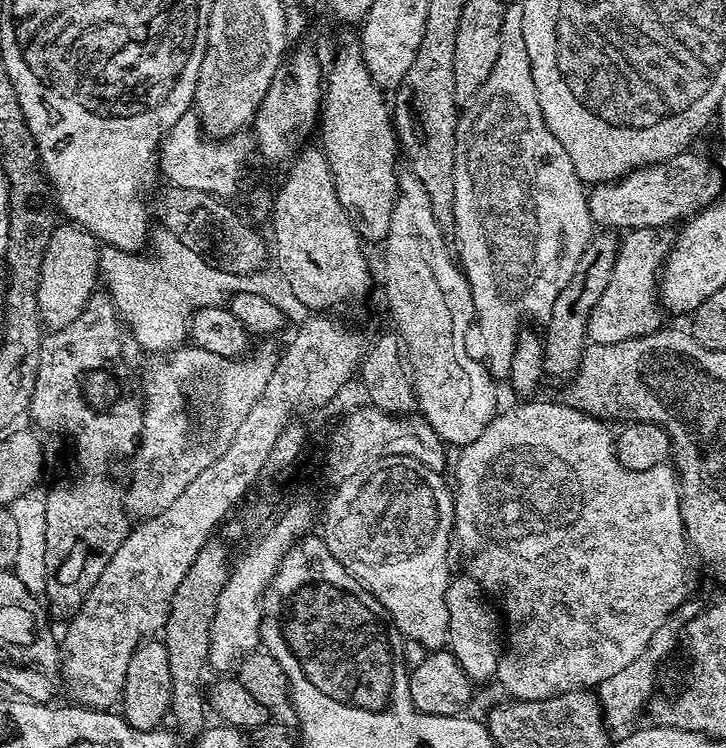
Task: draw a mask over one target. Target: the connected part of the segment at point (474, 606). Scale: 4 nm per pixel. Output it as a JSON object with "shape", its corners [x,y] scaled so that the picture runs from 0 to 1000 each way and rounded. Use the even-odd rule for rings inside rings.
{"shape":[[[635,767],[634,771],[618,774],[614,799],[614,816],[617,817],[617,860],[616,865],[628,876],[634,889],[652,912],[661,909],[678,909],[683,902],[683,892],[689,884],[691,870],[691,824],[685,809],[669,795],[658,777],[650,770]]]}

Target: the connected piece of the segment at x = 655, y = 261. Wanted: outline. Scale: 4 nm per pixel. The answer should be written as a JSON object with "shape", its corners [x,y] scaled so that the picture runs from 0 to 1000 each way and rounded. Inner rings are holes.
{"shape":[[[873,305],[858,311],[840,382],[829,388],[829,398],[824,398],[810,426],[809,453],[814,459],[850,460],[904,443],[906,433],[898,426],[904,422],[904,406],[906,412],[906,376],[927,322],[920,313],[906,305]]]}

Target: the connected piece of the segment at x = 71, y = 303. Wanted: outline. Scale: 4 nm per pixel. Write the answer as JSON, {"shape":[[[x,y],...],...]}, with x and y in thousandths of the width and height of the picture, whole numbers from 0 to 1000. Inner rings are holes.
{"shape":[[[98,297],[84,298],[74,305],[72,317],[67,318],[67,328],[63,329],[62,345],[58,346],[56,376],[52,377],[51,388],[55,428],[62,440],[76,441],[96,436],[96,430],[102,430],[102,425],[107,425],[107,420],[113,420],[121,401],[134,389],[139,333],[132,317],[123,313],[117,305],[106,305]]]}

